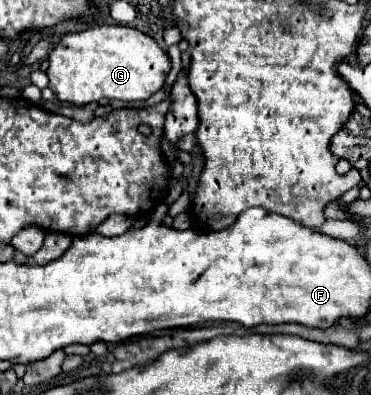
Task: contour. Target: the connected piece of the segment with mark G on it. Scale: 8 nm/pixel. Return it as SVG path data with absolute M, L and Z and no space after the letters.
M96 25L82 33L62 35L48 55L50 89L62 103L88 105L100 99L144 101L164 87L170 59L158 43L138 29L126 25Z

